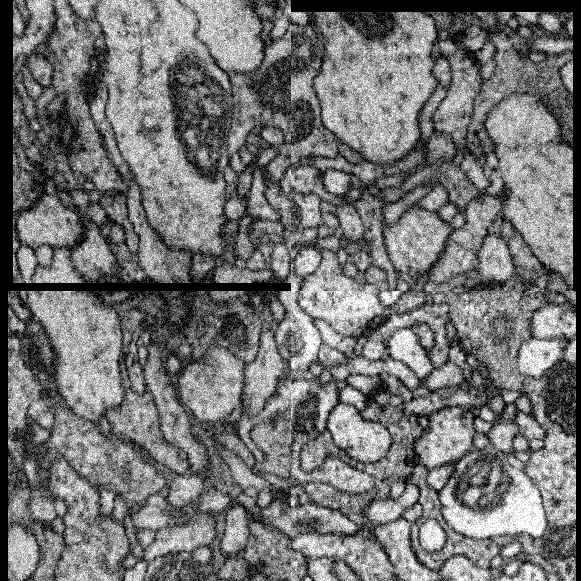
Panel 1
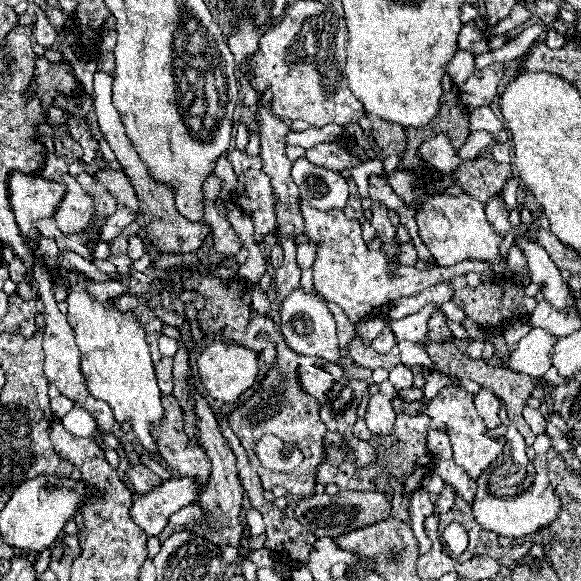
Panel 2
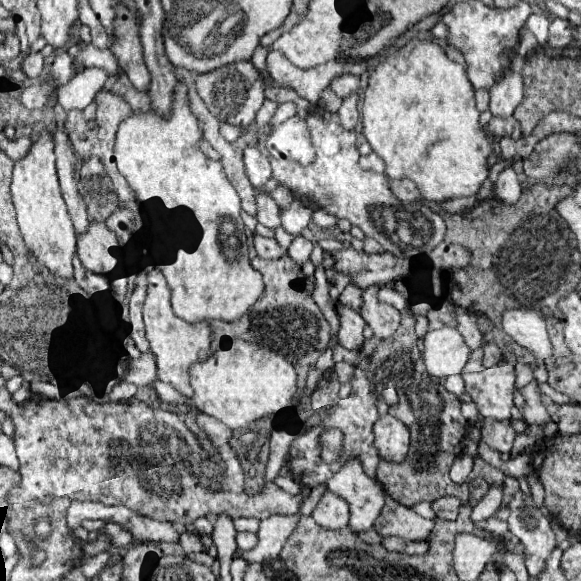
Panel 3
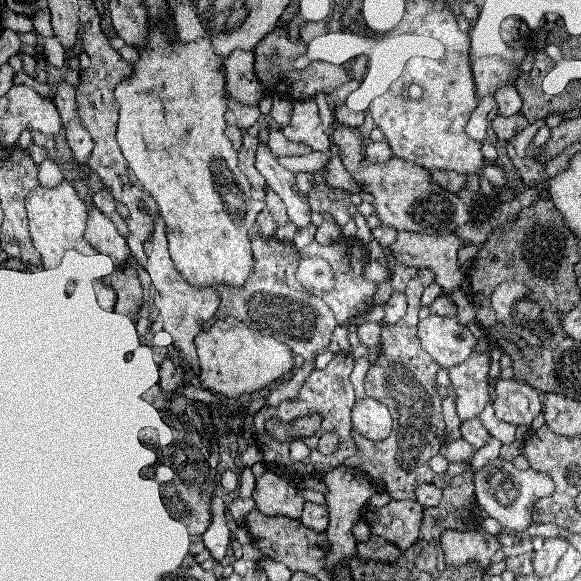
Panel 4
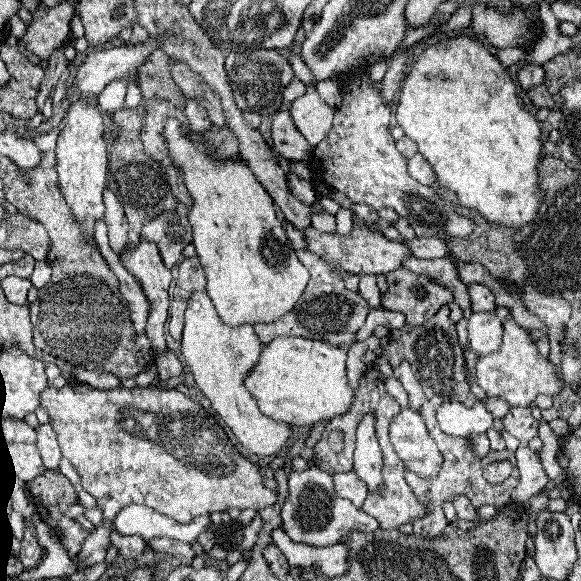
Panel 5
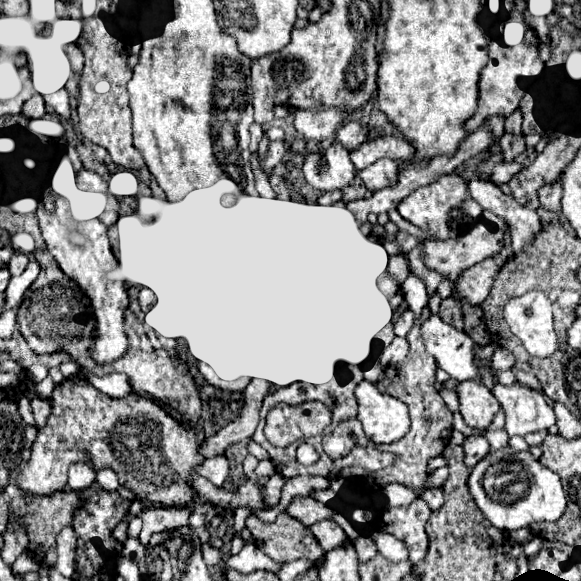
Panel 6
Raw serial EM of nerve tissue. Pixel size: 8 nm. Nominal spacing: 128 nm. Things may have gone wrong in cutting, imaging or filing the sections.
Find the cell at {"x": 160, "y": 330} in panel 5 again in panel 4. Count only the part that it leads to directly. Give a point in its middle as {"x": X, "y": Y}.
{"x": 114, "y": 251}

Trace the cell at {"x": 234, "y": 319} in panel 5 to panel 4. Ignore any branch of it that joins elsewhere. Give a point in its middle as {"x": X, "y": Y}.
{"x": 173, "y": 114}

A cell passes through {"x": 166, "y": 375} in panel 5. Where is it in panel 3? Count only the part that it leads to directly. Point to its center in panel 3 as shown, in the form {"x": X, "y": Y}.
{"x": 143, "y": 373}

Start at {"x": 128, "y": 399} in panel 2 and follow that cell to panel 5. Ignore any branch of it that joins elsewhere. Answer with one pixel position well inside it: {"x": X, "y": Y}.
{"x": 81, "y": 153}

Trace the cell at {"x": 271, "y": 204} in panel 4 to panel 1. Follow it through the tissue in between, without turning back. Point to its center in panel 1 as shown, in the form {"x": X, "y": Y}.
{"x": 281, "y": 260}

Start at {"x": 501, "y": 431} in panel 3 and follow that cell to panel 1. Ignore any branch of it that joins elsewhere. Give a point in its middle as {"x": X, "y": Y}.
{"x": 438, "y": 477}

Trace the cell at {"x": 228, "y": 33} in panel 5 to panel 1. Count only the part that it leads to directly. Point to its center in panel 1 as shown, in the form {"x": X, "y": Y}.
{"x": 228, "y": 25}

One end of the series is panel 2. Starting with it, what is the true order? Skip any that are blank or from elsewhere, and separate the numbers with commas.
2, 1, 6, 4, 3, 5

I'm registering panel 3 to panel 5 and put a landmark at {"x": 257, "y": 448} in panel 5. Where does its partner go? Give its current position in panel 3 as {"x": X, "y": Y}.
{"x": 243, "y": 453}

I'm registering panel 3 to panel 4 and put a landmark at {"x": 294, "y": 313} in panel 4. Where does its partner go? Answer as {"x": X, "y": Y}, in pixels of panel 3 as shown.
{"x": 285, "y": 330}

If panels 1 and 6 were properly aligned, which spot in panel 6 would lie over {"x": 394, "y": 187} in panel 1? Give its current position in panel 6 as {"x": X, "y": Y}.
{"x": 437, "y": 157}

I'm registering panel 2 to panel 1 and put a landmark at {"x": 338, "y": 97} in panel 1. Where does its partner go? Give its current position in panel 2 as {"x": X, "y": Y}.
{"x": 366, "y": 68}

